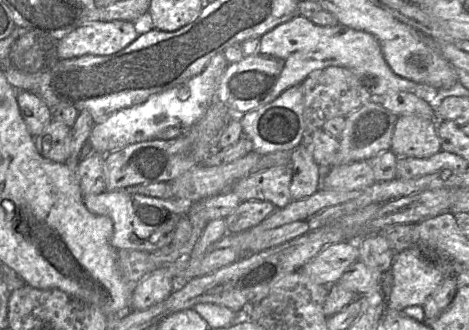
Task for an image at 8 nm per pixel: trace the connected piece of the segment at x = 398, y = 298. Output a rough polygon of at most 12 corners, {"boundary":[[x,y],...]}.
{"boundary":[[414,247],[397,253],[387,309],[423,306],[445,279]]}

